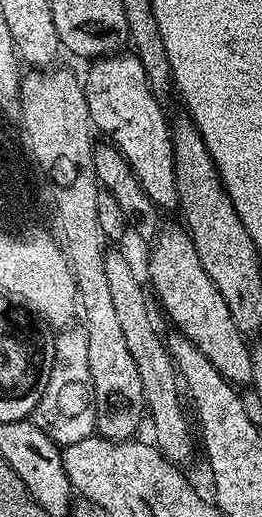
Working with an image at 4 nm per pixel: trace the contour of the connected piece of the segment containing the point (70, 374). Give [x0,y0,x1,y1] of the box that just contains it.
[31,326,95,448]

